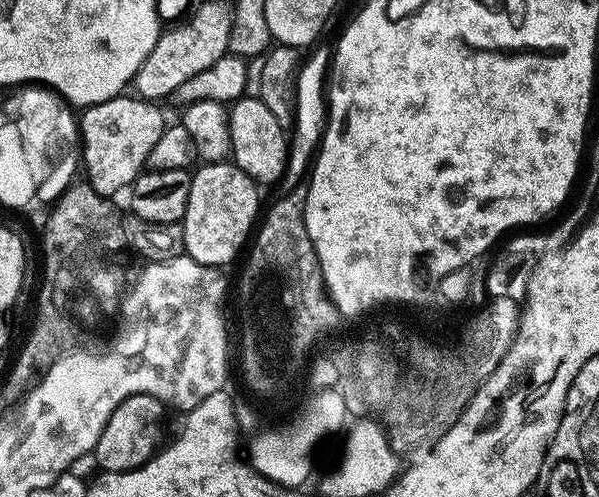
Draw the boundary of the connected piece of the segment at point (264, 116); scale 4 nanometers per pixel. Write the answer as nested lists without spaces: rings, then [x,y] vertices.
[[[249,97],[238,98],[229,110],[232,161],[258,184],[280,183],[289,162],[290,139],[287,137],[286,127],[281,126],[279,120],[275,120],[271,108],[267,108],[267,104],[263,104],[260,97]]]

